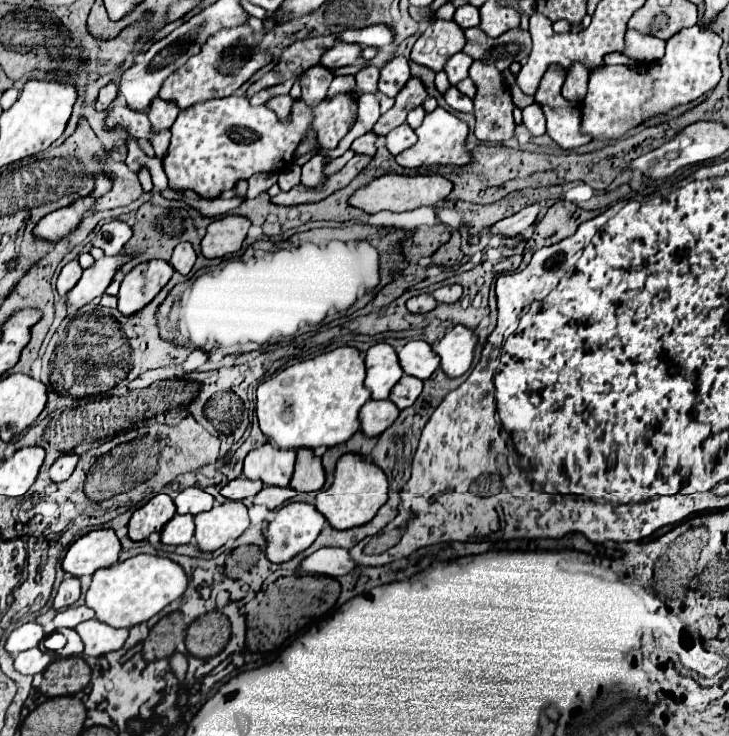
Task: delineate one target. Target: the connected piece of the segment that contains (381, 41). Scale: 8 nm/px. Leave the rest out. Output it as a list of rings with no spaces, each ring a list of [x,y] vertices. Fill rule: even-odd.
[[[376,23],[374,27],[366,27],[366,29],[348,29],[340,33],[340,39],[346,43],[360,43],[364,47],[374,45],[374,47],[382,47],[394,41],[394,33],[388,31],[388,27],[384,23]]]

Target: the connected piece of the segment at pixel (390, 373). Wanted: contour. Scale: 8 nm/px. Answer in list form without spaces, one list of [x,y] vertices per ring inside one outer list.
[[[376,343],[366,351],[366,387],[372,391],[372,399],[388,399],[402,375],[404,371],[392,345]]]

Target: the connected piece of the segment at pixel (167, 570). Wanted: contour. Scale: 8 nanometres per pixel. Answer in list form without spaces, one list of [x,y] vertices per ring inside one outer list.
[[[140,553],[126,561],[118,561],[106,569],[98,569],[92,575],[90,589],[86,593],[86,605],[96,611],[96,619],[112,627],[134,627],[160,613],[166,605],[176,601],[188,587],[188,575],[170,557]]]

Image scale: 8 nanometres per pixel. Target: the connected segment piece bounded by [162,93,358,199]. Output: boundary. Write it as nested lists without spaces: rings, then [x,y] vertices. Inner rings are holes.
[[[338,93],[334,97],[322,99],[318,105],[294,101],[290,117],[278,119],[278,115],[268,107],[250,107],[246,95],[230,95],[206,103],[196,103],[180,111],[178,119],[172,125],[172,141],[168,155],[164,157],[164,171],[168,175],[170,187],[174,189],[194,189],[206,199],[214,199],[224,189],[232,189],[238,179],[250,179],[254,173],[282,173],[288,165],[294,163],[296,149],[300,147],[306,133],[312,129],[316,133],[316,143],[320,149],[336,149],[340,139],[354,125],[358,113],[358,99],[352,93]]]

